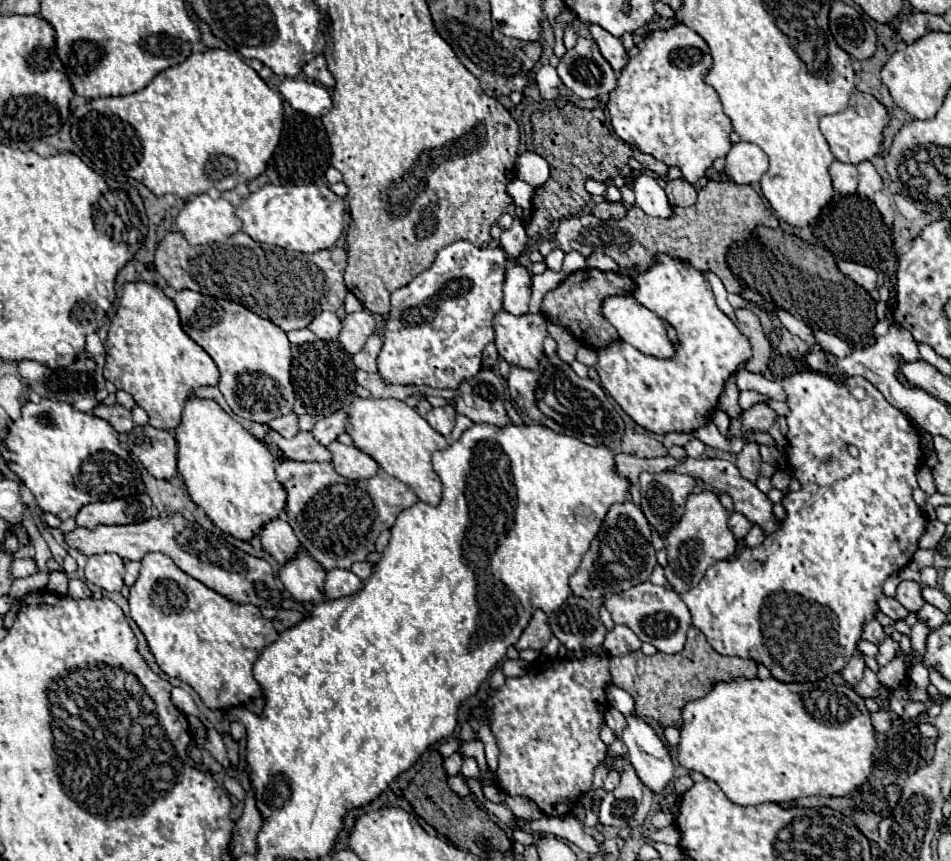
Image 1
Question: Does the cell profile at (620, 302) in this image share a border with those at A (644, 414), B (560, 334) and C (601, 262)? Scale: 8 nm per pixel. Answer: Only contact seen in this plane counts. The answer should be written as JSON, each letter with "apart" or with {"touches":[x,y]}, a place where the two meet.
{"A":{"touches":[648,354]},"B":"apart","C":"apart"}

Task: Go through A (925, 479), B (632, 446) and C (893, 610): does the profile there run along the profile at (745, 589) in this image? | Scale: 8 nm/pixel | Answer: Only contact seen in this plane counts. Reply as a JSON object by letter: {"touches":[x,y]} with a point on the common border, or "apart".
{"A":{"touches":[916,476]},"B":"apart","C":{"touches":[877,603]}}

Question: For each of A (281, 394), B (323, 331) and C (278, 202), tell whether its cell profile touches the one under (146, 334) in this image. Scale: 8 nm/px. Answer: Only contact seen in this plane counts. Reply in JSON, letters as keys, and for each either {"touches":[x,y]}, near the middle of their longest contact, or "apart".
{"A":{"touches":[195,341]},"B":"apart","C":"apart"}

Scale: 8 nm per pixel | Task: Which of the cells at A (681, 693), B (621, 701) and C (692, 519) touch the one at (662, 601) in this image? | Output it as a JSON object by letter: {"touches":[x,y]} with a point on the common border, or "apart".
{"A":{"touches":[681,649]},"B":"apart","C":{"touches":[672,589]}}

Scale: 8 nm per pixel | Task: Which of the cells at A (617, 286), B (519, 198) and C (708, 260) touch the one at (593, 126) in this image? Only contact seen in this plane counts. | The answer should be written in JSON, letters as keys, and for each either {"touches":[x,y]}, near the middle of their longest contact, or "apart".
{"A":"apart","B":{"touches":[532,197]},"C":{"touches":[567,218]}}

